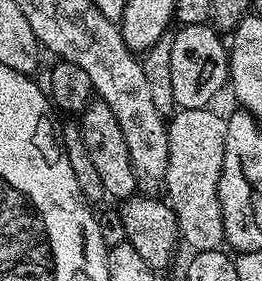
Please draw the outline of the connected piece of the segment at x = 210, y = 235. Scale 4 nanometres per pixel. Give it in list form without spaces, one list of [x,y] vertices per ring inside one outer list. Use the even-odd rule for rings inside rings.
[[[212,108],[177,109],[167,123],[168,167],[164,181],[166,201],[176,213],[183,245],[188,245],[192,252],[219,250],[225,245],[218,180],[222,176],[226,121],[214,111]]]

